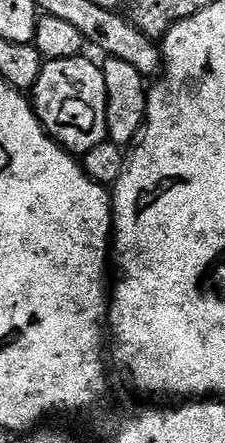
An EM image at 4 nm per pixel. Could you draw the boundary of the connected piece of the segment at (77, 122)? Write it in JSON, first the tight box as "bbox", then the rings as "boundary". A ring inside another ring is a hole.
{"bbox":[30,54,108,158],"boundary":[[[81,54],[74,58],[45,60],[42,74],[38,74],[38,82],[30,93],[32,110],[40,119],[40,125],[64,151],[80,158],[108,140],[104,70],[99,63],[95,64],[86,57]]]}

